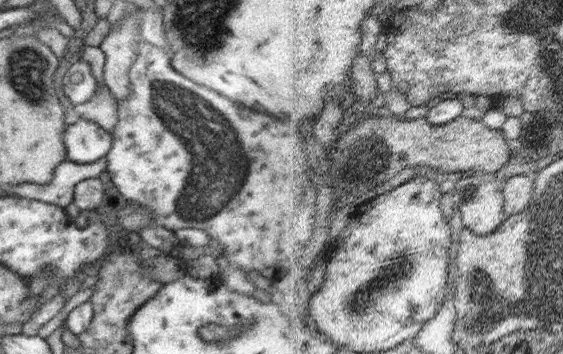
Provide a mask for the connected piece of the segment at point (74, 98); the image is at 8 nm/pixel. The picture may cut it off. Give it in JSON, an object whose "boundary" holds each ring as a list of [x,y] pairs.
{"boundary":[[[84,60],[74,63],[65,74],[63,90],[70,99],[69,106],[92,99],[96,88],[96,79],[90,72],[90,65]]]}

